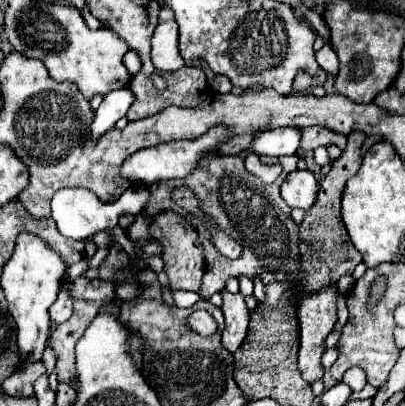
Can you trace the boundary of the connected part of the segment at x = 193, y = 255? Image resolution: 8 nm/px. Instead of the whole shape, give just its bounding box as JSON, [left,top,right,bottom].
[150,211,204,291]

